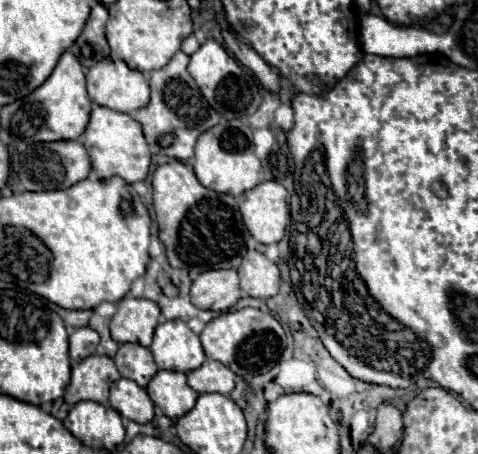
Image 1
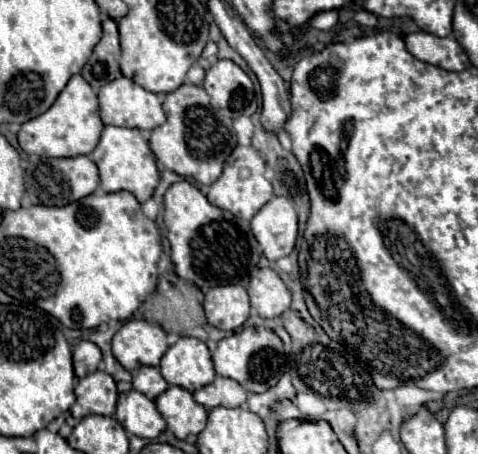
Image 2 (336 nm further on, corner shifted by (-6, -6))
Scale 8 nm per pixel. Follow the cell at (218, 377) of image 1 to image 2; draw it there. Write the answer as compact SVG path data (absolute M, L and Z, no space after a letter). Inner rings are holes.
M216 377L210 385L194 393L194 401L204 405L208 411L214 407L240 407L246 401L246 391L228 377Z

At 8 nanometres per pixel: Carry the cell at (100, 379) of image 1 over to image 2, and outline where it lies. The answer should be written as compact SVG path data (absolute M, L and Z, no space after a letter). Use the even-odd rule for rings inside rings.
M104 371L90 373L76 383L76 403L70 409L74 417L86 417L86 415L114 415L116 411L116 383L110 375Z

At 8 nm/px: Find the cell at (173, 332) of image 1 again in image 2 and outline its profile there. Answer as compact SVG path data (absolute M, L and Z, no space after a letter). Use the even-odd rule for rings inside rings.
M180 337L162 357L162 377L168 385L182 387L190 393L216 379L210 351L204 341L194 337Z

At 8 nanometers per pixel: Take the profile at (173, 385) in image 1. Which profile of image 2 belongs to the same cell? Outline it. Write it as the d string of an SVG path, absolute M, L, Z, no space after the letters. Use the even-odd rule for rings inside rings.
M168 387L158 399L156 407L166 419L168 429L178 437L198 435L206 427L206 409L192 399L192 393L182 387Z

